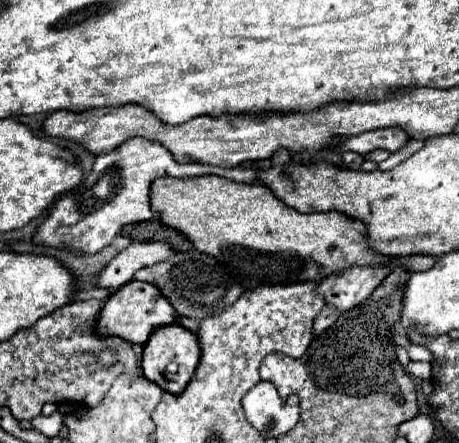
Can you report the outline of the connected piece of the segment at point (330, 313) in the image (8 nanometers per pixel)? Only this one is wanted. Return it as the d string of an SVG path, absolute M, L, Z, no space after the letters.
M323 307L323 311L319 313L319 317L315 319L315 325L313 325L313 331L315 333L321 333L325 331L327 327L331 327L335 321L337 321L337 311L333 311L333 307Z

